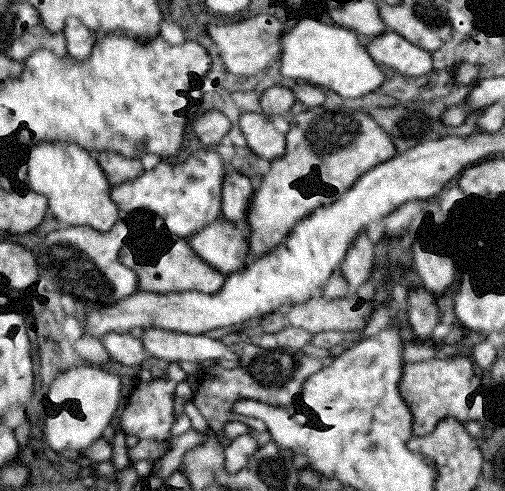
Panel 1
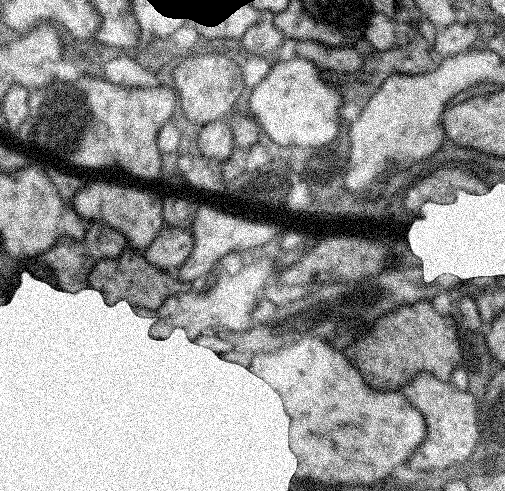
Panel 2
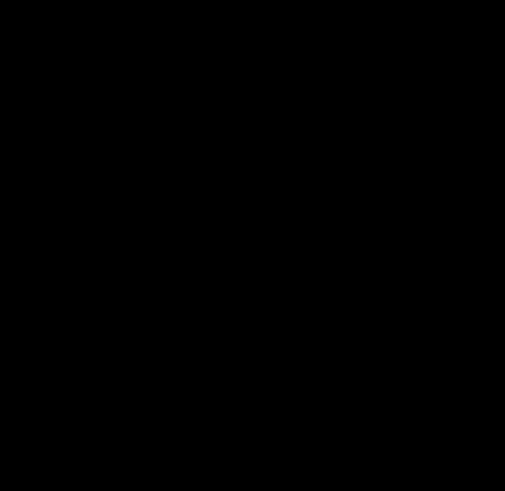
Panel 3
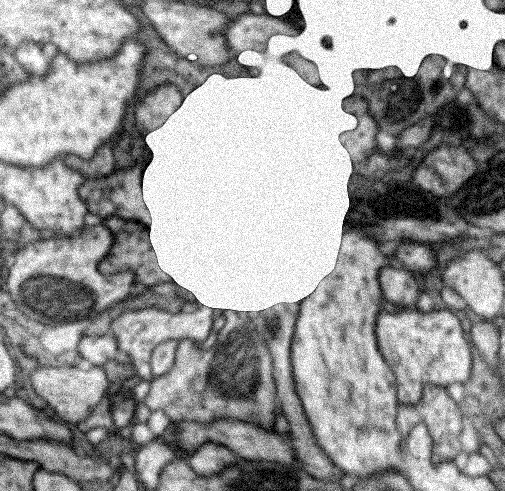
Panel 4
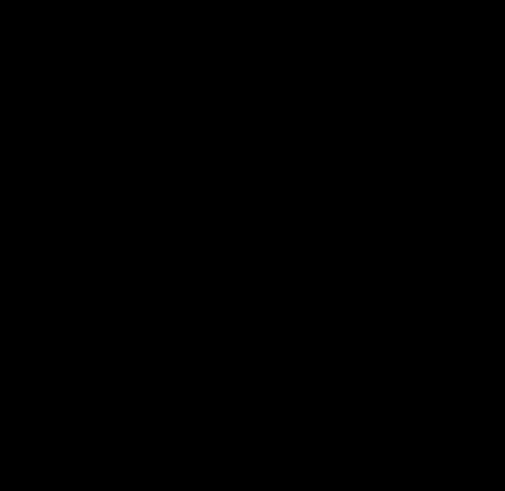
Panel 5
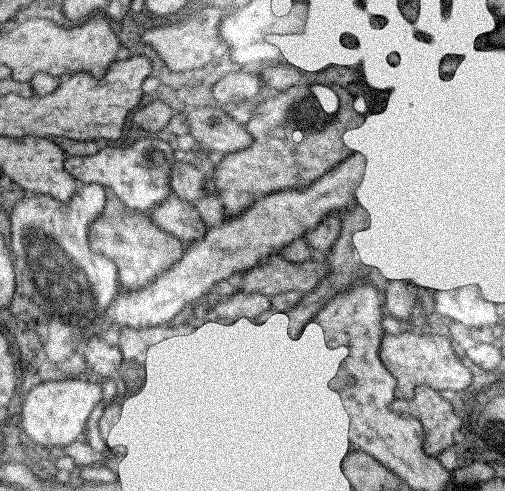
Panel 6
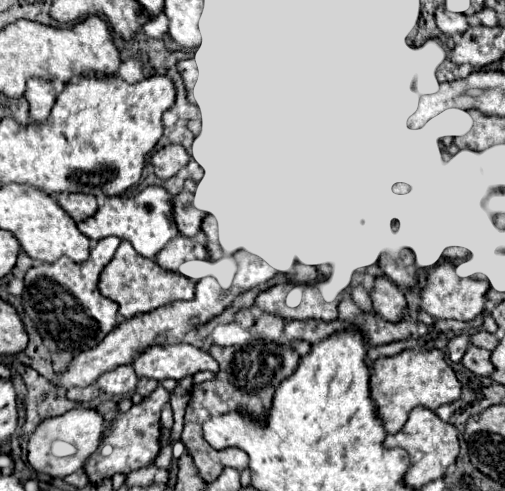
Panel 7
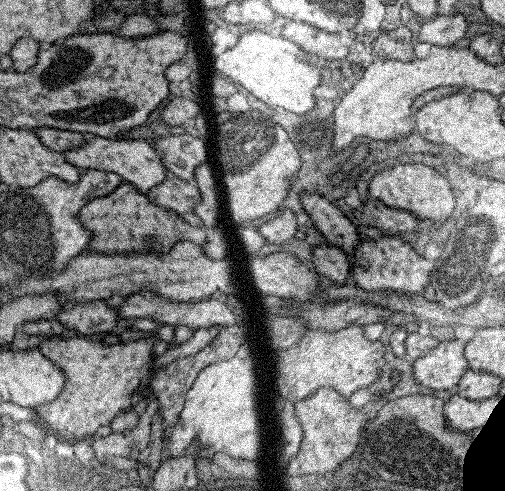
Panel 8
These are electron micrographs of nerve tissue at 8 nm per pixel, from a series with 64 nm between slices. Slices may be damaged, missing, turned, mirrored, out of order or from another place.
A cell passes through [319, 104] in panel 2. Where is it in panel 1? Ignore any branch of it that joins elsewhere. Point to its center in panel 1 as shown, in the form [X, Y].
[329, 56]

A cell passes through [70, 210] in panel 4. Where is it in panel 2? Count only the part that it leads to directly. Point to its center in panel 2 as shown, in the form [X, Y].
[32, 218]

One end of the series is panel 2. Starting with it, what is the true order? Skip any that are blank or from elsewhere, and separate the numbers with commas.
2, 8, 7, 1, 6, 4

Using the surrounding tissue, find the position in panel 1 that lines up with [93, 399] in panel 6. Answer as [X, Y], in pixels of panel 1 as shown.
[120, 392]

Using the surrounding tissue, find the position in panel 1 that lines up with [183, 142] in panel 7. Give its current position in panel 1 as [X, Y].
[227, 111]

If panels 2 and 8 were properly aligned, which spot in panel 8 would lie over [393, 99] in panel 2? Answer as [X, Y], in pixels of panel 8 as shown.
[371, 90]

